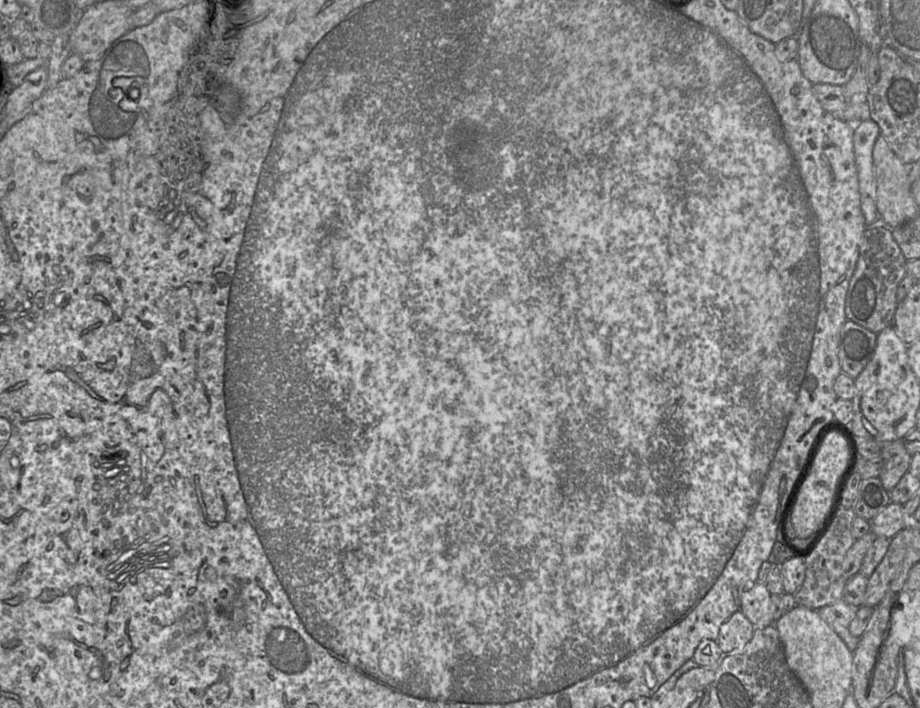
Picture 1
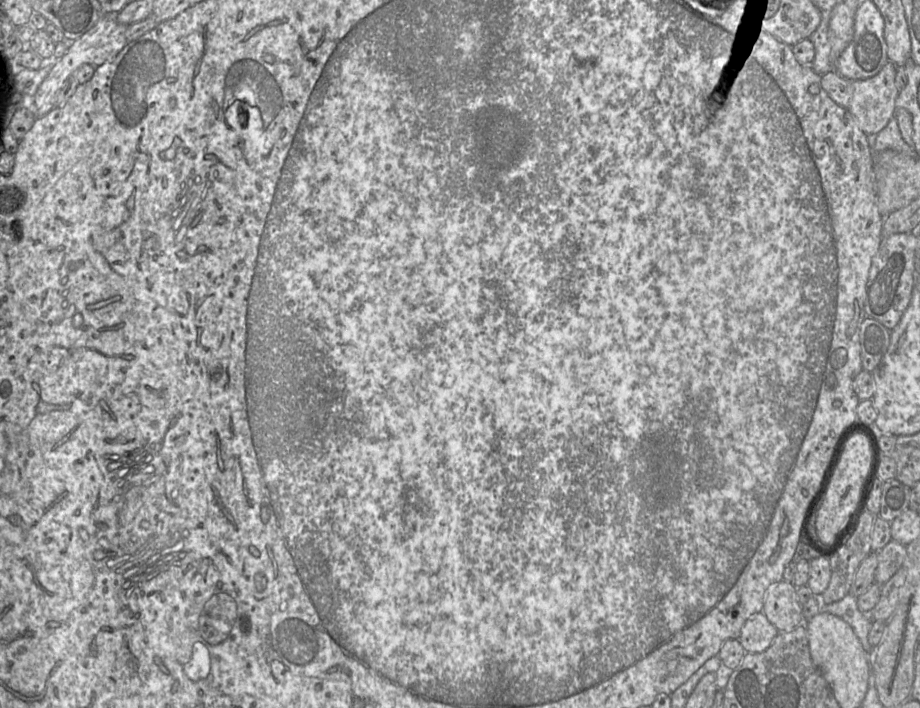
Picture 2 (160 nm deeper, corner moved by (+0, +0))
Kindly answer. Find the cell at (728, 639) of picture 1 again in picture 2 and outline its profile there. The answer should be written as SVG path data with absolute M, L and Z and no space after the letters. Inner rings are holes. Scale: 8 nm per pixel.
M760 612L747 619L738 641L747 653L760 653L770 647L778 633L775 626Z

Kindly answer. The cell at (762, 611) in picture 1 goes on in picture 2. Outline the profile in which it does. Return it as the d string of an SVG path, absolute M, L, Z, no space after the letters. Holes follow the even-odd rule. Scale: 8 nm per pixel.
M782 580L770 585L765 593L762 613L779 632L792 631L806 622L796 589Z

